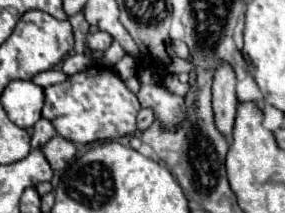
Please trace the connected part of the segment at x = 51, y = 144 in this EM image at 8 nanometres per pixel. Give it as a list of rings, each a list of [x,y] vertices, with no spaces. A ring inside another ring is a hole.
[[[61,135],[49,139],[41,149],[53,169],[63,169],[75,157],[75,143]]]

